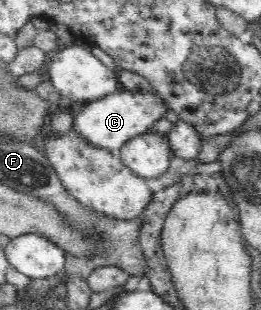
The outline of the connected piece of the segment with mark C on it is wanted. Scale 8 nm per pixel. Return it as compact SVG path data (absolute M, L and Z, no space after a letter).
M114 91L100 99L76 108L73 130L88 143L100 149L119 151L133 137L154 130L154 124L166 113L168 106L160 95L142 91Z

